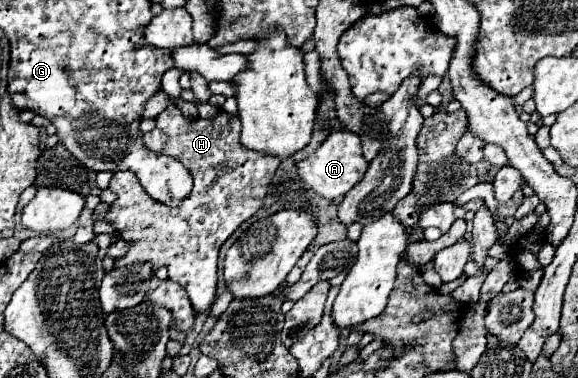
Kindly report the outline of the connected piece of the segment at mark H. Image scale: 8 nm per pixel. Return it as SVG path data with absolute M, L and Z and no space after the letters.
M171 105L157 117L157 127L151 133L143 135L145 145L161 155L169 155L179 159L191 173L195 185L191 195L179 205L179 207L167 207L163 203L153 201L141 187L137 175L131 171L119 171L113 175L109 189L117 193L117 201L111 205L107 213L107 221L113 223L117 229L117 235L131 245L131 251L115 261L115 267L131 265L131 263L153 263L153 269L159 267L169 269L169 279L179 283L187 289L189 299L193 303L195 315L209 313L211 305L215 301L217 291L217 255L221 245L229 239L229 235L249 217L257 213L257 209L263 205L263 199L267 195L269 181L279 167L281 159L273 159L271 155L261 155L259 151L249 151L247 147L241 147L239 141L241 135L241 121L237 115L221 111L215 119L187 119L181 115L179 107Z

